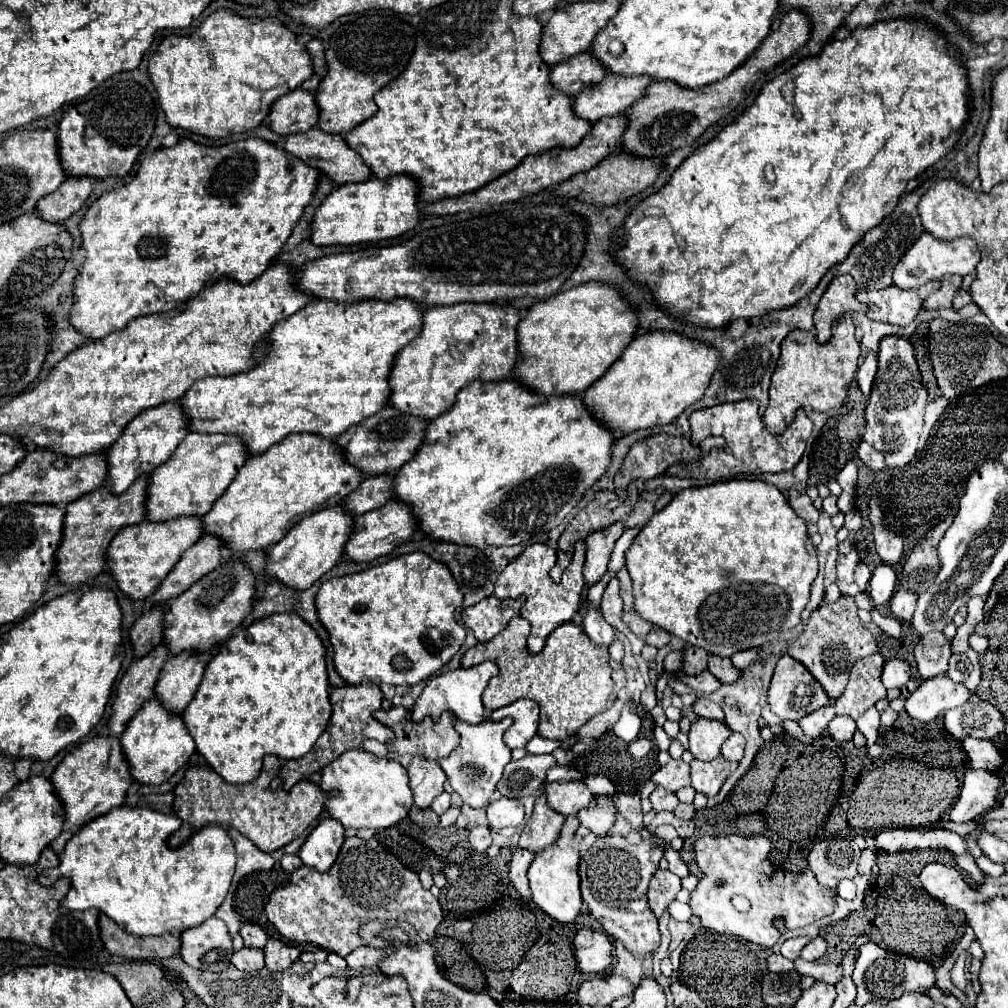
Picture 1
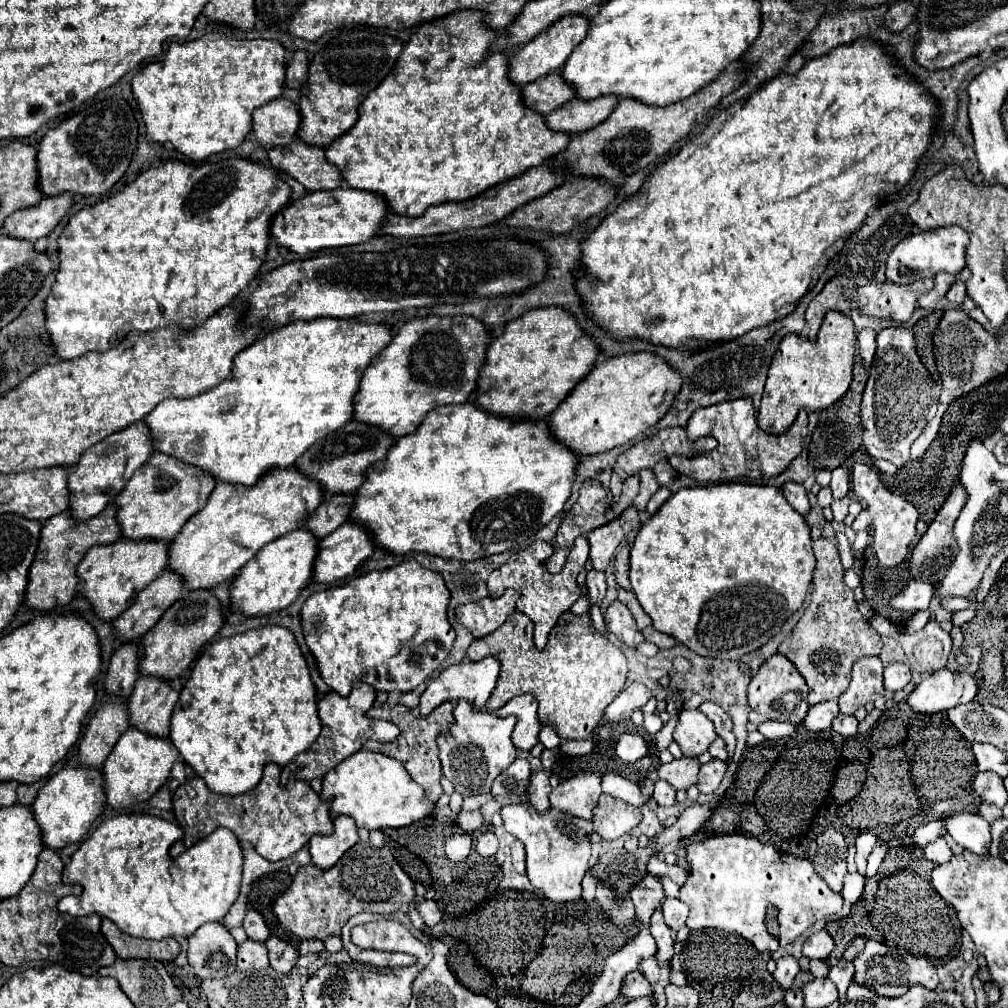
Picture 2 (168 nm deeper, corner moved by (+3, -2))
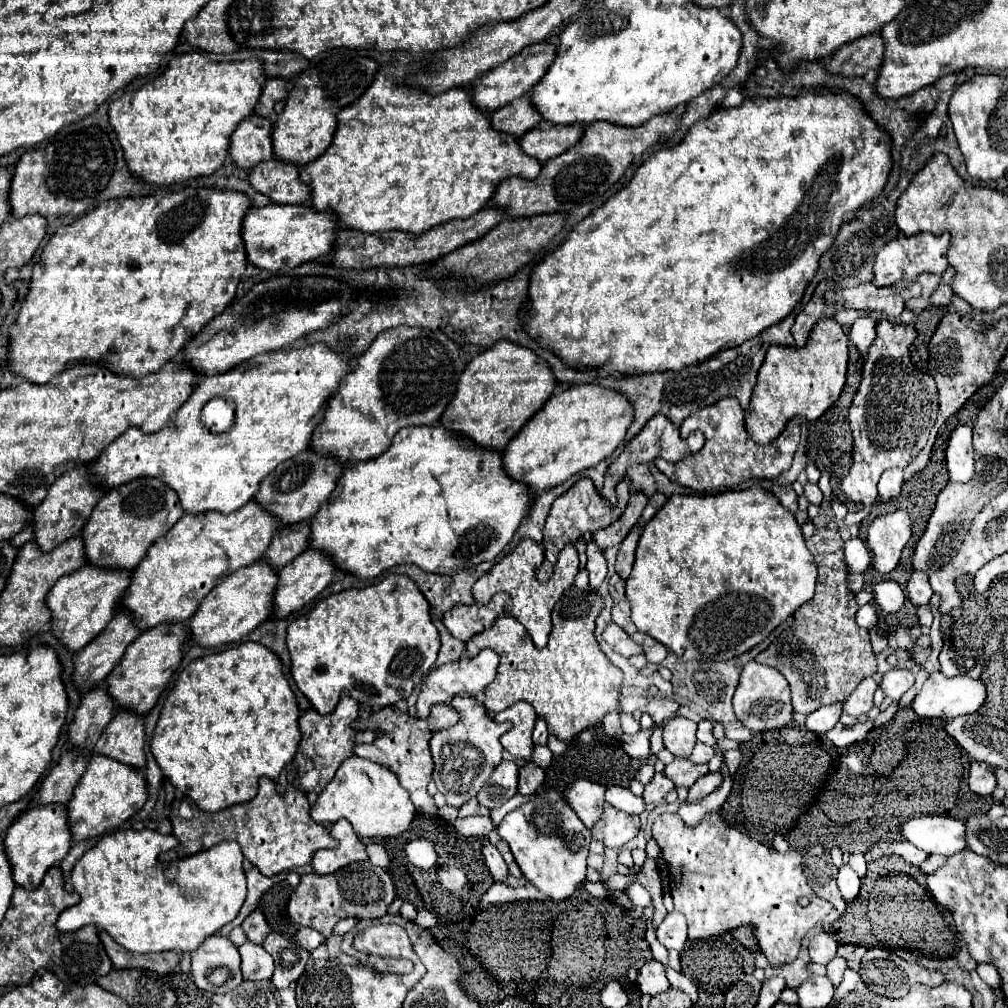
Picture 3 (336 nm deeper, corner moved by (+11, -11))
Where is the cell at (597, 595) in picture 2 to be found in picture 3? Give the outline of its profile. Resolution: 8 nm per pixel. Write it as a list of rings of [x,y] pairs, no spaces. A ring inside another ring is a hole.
[[[588,541],[586,555],[588,555],[586,569],[590,573],[590,587],[596,589],[596,587],[600,587],[600,583],[606,579],[606,573],[608,573],[606,557],[604,557],[604,551],[594,541]]]

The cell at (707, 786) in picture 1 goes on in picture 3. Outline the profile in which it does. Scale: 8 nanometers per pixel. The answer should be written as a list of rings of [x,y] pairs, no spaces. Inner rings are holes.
[[[708,773],[704,777],[700,777],[690,789],[688,789],[688,803],[698,803],[702,801],[706,795],[710,795],[714,789],[718,789],[722,785],[724,777],[722,773]]]

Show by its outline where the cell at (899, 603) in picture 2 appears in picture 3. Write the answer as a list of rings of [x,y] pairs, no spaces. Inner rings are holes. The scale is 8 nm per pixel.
[[[914,571],[910,581],[908,581],[908,593],[910,593],[910,601],[914,605],[928,605],[930,597],[932,597],[932,587],[928,581],[928,575],[924,571]]]

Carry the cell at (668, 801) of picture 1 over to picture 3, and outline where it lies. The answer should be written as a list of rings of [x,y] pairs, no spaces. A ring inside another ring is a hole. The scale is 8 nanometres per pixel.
[[[654,773],[652,781],[644,787],[644,801],[646,801],[648,805],[652,805],[652,803],[662,803],[662,801],[664,801],[664,795],[666,795],[668,791],[672,791],[672,789],[674,789],[674,783],[672,783],[668,777],[664,777],[662,773]]]

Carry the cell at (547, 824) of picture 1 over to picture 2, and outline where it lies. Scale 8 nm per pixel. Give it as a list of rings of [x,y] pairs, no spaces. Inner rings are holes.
[[[540,770],[538,774],[532,774],[530,786],[528,786],[530,804],[532,804],[534,810],[540,812],[540,814],[544,814],[544,812],[550,810],[550,800],[548,800],[550,784],[548,784],[548,776],[550,776],[548,770]]]

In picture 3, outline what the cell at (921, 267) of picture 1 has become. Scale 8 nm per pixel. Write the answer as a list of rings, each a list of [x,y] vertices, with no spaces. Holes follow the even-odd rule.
[[[916,233],[912,237],[896,237],[896,239],[892,239],[876,255],[876,261],[874,261],[874,283],[878,287],[888,287],[888,285],[894,285],[896,281],[902,281],[902,279],[916,281],[916,277],[920,273],[942,275],[946,271],[946,267],[948,267],[948,261],[946,261],[948,243],[950,243],[948,233],[944,233],[942,237],[934,237],[932,233]]]

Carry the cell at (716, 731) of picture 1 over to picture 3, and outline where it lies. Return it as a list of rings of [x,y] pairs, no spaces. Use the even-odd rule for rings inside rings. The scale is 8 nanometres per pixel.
[[[672,717],[664,725],[664,747],[676,757],[688,757],[696,743],[696,723],[686,717]]]

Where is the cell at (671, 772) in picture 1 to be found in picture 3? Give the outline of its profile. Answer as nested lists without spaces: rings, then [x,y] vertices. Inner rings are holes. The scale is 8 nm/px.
[[[674,759],[670,765],[666,765],[664,775],[668,775],[676,787],[692,787],[692,783],[708,773],[708,763],[704,765],[696,765],[688,759]]]

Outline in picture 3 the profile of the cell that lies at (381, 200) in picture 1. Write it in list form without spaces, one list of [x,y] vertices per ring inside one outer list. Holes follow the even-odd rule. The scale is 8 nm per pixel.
[[[266,205],[248,209],[242,219],[242,241],[248,263],[272,273],[286,273],[300,263],[328,257],[332,237],[336,237],[336,229],[328,225],[328,217],[316,217],[308,205]]]

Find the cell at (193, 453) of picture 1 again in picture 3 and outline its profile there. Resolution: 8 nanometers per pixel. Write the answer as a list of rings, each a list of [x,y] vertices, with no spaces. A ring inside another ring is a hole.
[[[140,479],[122,485],[120,489],[112,489],[112,493],[106,493],[96,503],[82,529],[86,561],[104,569],[132,571],[142,561],[148,547],[168,533],[182,515],[184,511],[176,501],[176,493],[156,479]]]

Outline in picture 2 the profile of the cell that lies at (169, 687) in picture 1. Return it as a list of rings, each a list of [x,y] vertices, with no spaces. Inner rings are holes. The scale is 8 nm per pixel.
[[[140,676],[130,694],[130,722],[132,726],[154,734],[170,734],[170,718],[180,698],[180,688],[174,688],[170,680],[158,676]]]

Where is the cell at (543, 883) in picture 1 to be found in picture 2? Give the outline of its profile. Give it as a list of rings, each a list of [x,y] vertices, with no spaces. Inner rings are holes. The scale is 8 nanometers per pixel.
[[[528,804],[502,806],[500,816],[504,828],[524,842],[526,874],[530,878],[530,884],[542,890],[544,898],[556,904],[580,900],[582,896],[580,882],[588,870],[588,858],[590,858],[588,834],[592,832],[592,822],[556,812],[552,808],[544,816],[538,816],[534,808],[530,808]]]

